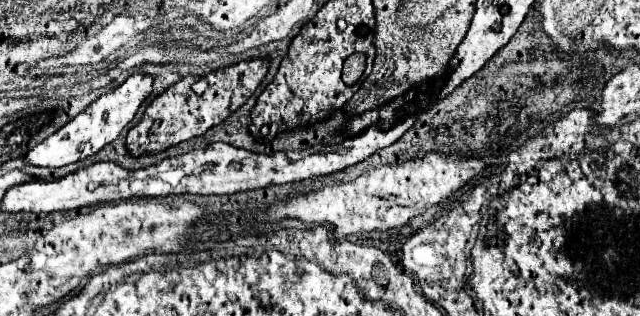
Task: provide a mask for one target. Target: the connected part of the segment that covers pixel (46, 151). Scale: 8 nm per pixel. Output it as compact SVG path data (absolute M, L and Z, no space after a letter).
M136 73L136 75L128 77L120 87L116 87L114 91L98 97L86 111L82 111L70 123L66 123L56 133L52 133L48 139L38 143L34 149L30 149L24 155L24 163L34 165L34 167L56 169L56 167L64 167L68 163L76 163L80 159L86 159L86 157L98 153L108 143L112 143L122 133L122 129L134 119L138 107L150 95L152 83L154 83L154 79L150 75Z

